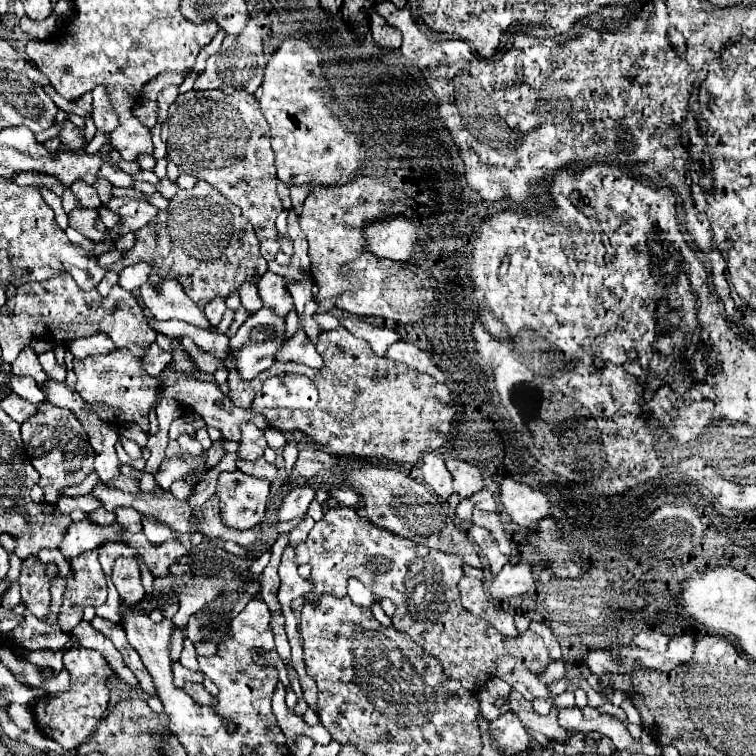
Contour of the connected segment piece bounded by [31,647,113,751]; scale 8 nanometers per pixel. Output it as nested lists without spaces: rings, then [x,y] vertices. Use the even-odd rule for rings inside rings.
[[[85,647],[67,649],[63,655],[63,667],[69,671],[71,677],[69,689],[63,693],[47,693],[45,697],[37,699],[35,705],[31,707],[31,713],[35,717],[35,727],[45,737],[57,741],[67,751],[75,751],[83,741],[89,741],[107,709],[109,703],[107,683],[109,677],[113,675],[113,669],[99,651]]]

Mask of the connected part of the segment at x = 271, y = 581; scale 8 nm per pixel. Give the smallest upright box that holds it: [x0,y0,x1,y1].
[255,535,289,617]

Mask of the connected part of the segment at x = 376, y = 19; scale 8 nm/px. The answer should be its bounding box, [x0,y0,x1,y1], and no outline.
[369,11,401,47]

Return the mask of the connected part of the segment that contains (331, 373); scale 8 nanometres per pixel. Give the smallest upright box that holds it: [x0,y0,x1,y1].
[265,327,455,465]

